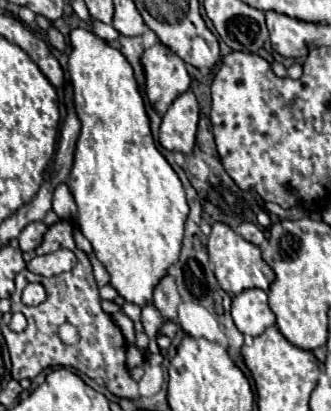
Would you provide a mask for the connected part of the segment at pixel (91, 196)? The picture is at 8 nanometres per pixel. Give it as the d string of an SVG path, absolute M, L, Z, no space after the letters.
M87 29L71 31L71 47L73 51L69 55L69 75L75 89L75 111L81 121L81 135L77 139L67 187L79 209L79 227L91 241L95 257L103 263L111 277L109 285L127 303L143 307L153 301L153 289L167 275L169 267L177 263L189 205L177 173L153 143L143 97L127 59Z

